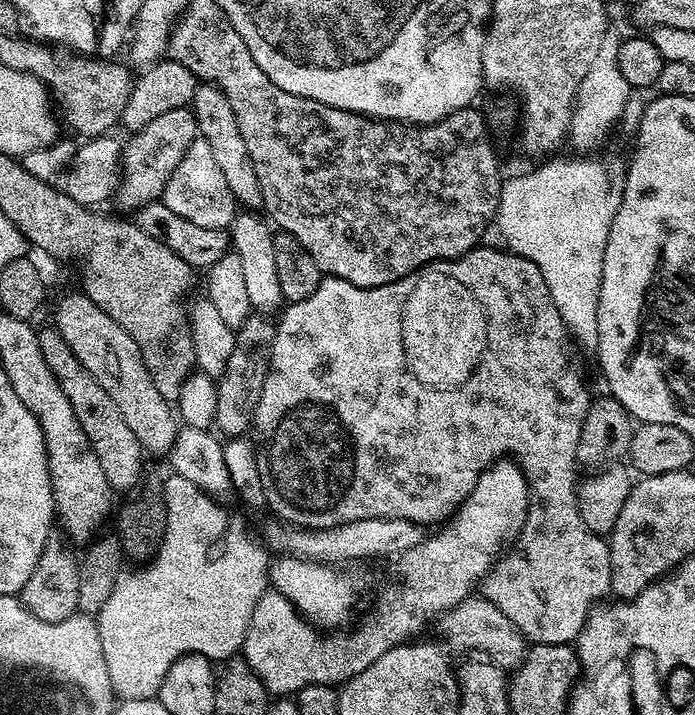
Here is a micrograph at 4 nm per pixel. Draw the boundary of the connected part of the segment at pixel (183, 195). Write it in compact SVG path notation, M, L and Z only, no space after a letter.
M198 138L190 150L186 150L182 162L178 162L174 174L170 174L170 182L166 182L162 202L170 206L178 218L206 226L206 230L231 229L238 205L234 194L230 194L230 186L226 186L226 174L222 174L218 161L210 151L210 142Z

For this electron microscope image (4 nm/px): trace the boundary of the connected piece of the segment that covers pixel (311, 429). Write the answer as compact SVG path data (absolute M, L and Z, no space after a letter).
M477 246L457 260L435 260L433 264L411 272L406 278L377 288L359 288L336 276L324 276L318 290L314 290L310 298L288 304L279 313L281 316L275 325L276 336L272 344L269 372L254 417L255 430L257 428L268 435L264 452L262 448L266 504L268 508L272 507L271 515L277 521L303 529L338 527L342 523L362 519L366 514L369 517L408 519L423 526L439 525L459 509L461 502L474 490L480 475L491 464L514 458L524 471L530 493L528 520L518 541L519 547L524 547L524 552L508 550L501 555L482 581L482 595L494 602L494 606L498 606L498 610L502 610L502 614L514 622L514 626L518 626L525 641L532 644L572 644L593 608L607 597L604 595L612 592L607 539L592 532L590 526L582 522L580 513L576 451L580 427L590 403L588 384L579 366L568 361L568 348L564 343L570 340L570 333L562 322L562 314L558 314L558 306L554 306L554 298L550 298L550 286L546 286L542 270L538 270L534 262L516 256L503 247L484 247Z

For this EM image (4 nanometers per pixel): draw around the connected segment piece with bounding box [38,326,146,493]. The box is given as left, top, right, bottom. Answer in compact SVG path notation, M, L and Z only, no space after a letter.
M48 326L44 329L41 327L38 335L42 358L46 358L46 366L50 366L54 378L58 378L66 398L70 398L70 406L74 406L74 414L77 415L94 454L98 454L98 462L102 462L102 470L110 486L117 493L128 491L131 493L145 475L144 459L146 459L146 453L141 448L134 430L126 426L126 418L122 418L118 406L114 406L114 398L110 398L110 394L106 394L106 390L98 386L98 378L94 378L94 374L90 374L90 370L86 370L86 366L82 366L78 358L74 358L74 350L66 346L66 342L55 327Z

